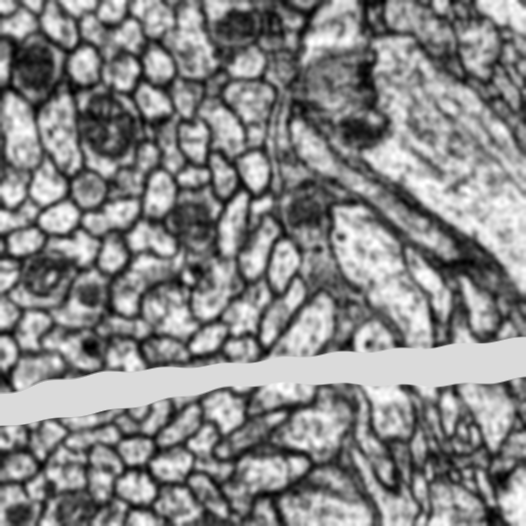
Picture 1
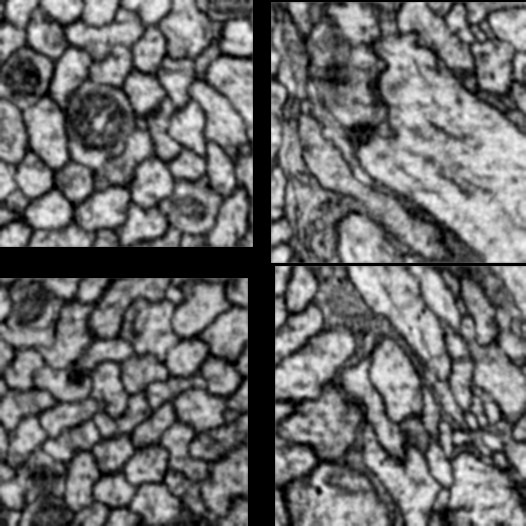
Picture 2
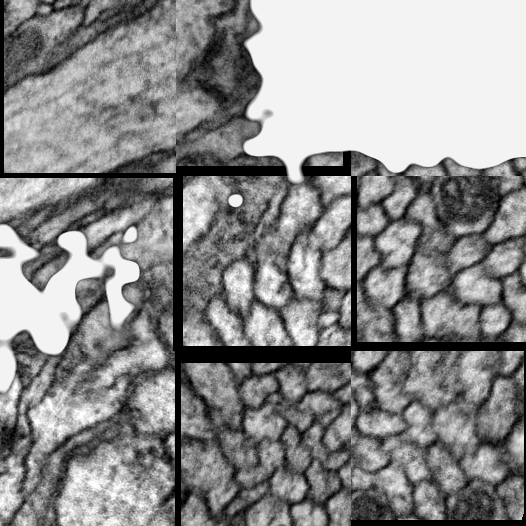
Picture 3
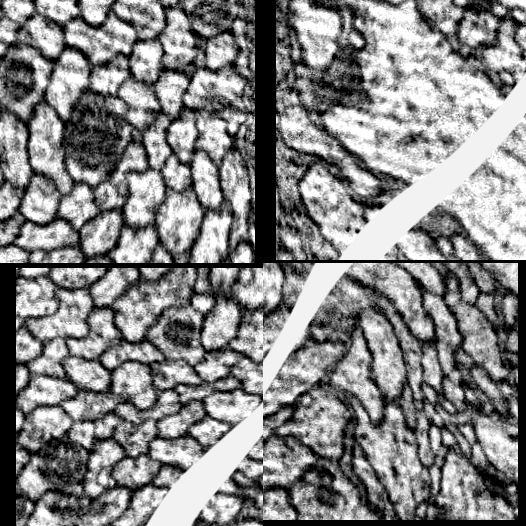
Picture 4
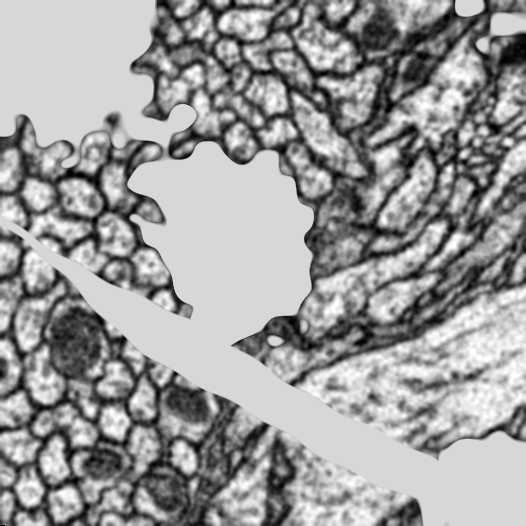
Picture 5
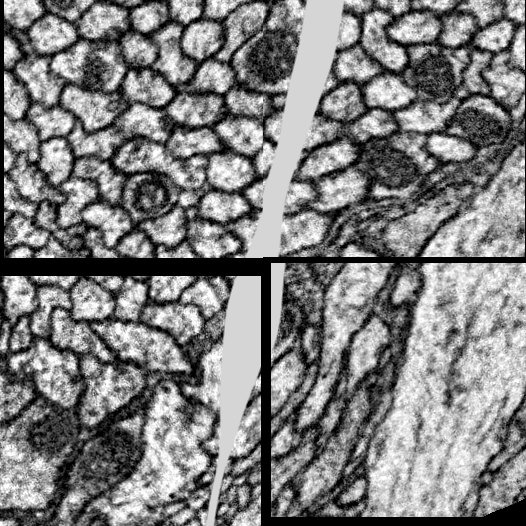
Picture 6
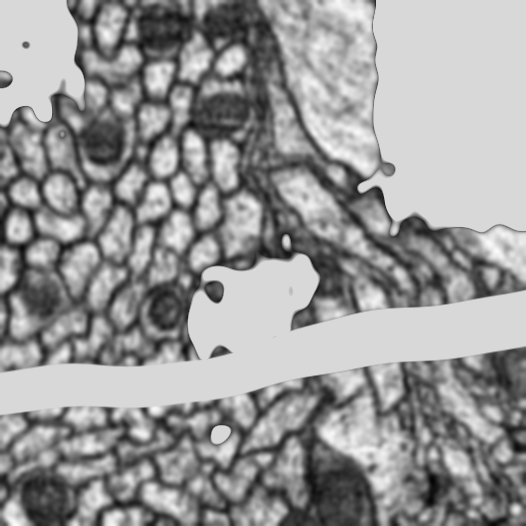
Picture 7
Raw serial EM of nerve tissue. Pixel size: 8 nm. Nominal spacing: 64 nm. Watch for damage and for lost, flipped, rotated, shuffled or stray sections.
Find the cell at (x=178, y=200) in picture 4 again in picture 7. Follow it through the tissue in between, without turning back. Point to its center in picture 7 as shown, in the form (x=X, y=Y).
(x=179, y=232)

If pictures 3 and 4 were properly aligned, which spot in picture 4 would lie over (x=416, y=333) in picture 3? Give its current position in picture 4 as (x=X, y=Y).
(x=101, y=289)

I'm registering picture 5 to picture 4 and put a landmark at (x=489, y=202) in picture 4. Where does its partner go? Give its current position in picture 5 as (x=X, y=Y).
(x=440, y=359)

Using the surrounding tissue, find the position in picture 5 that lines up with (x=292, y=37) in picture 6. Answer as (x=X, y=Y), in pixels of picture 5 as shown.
(x=62, y=365)

